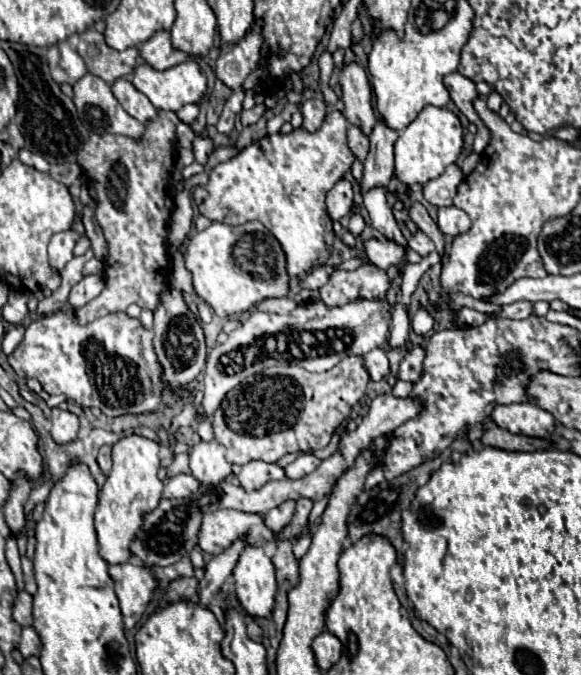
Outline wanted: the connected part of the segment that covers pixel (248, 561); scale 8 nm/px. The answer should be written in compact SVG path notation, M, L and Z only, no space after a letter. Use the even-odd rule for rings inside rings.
M248 545L234 567L234 595L252 617L266 617L274 607L274 565L264 547Z

